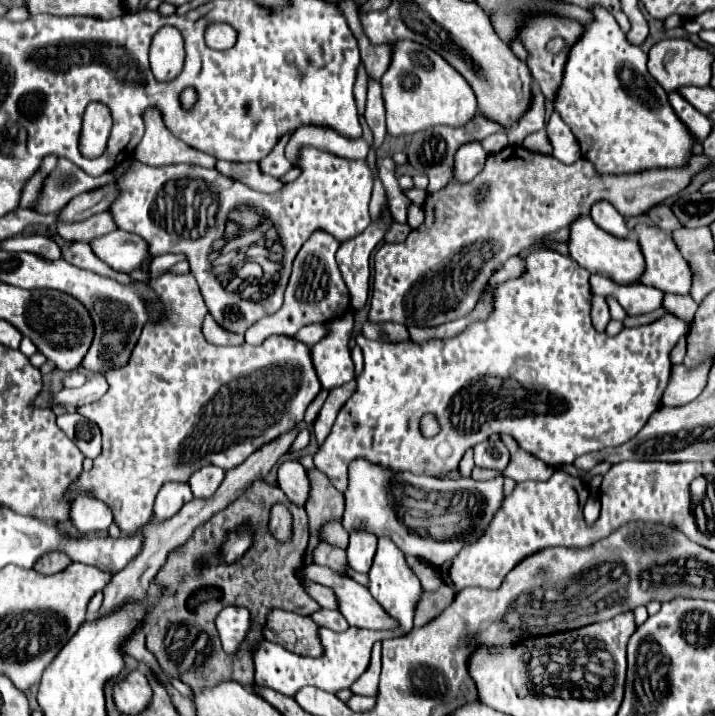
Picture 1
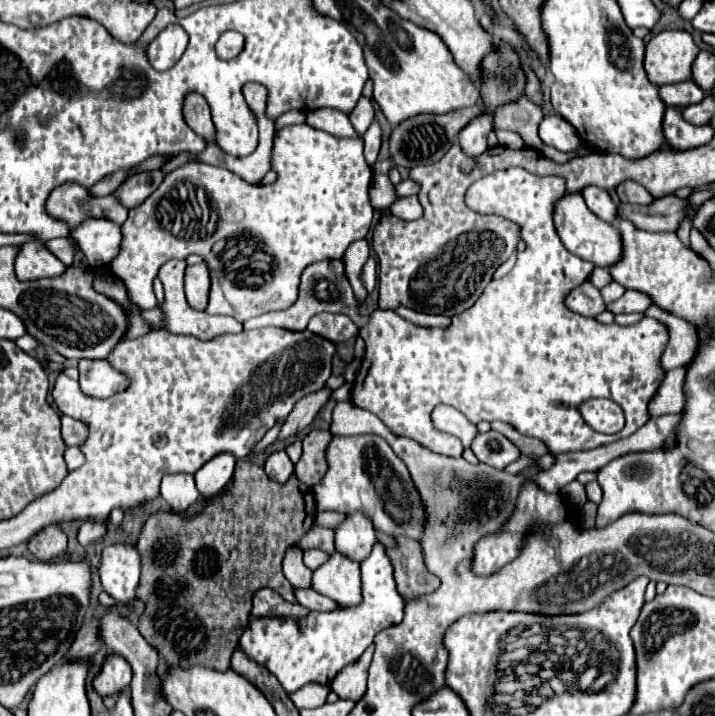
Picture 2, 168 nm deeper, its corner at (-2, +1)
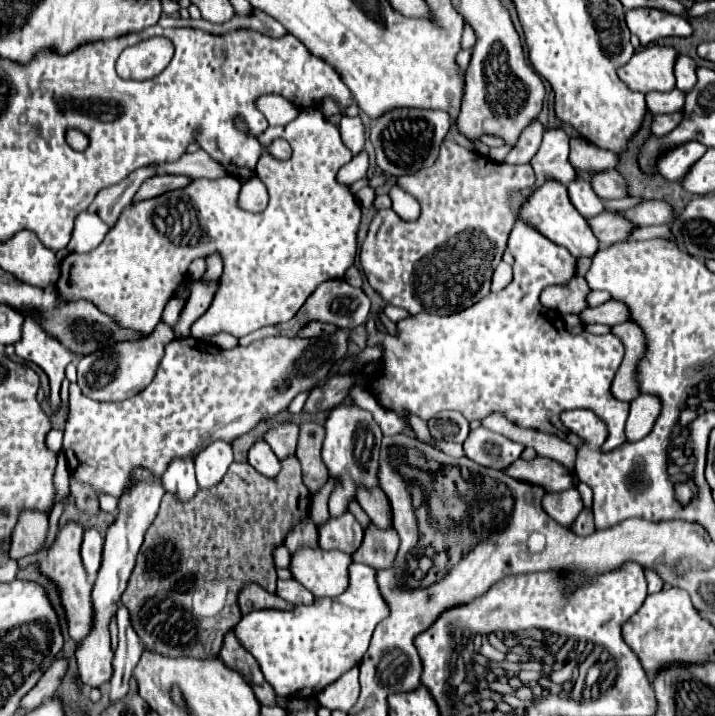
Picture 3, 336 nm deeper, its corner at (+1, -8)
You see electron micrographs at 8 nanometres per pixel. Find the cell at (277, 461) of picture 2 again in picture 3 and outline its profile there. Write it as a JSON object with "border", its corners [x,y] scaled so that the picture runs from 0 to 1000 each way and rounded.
{"border":[[[369,615],[355,617],[355,623],[347,628],[347,645],[375,668],[383,668],[392,659],[392,645]]]}

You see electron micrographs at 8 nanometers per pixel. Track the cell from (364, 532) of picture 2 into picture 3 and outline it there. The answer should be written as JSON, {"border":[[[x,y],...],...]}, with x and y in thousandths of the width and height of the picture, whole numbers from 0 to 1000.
{"border":[[[481,715],[473,723],[462,721],[445,735],[445,763],[450,768],[476,768],[492,774],[506,760],[506,749],[509,740],[490,715]]]}

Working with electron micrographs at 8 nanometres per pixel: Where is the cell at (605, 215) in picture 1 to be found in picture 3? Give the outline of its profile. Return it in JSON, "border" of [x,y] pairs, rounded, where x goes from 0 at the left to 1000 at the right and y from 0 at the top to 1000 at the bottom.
{"border":[[[806,249],[797,254],[797,279],[803,285],[803,291],[817,302],[817,304],[825,304],[825,302],[834,302],[839,296],[845,296],[845,288],[839,282],[839,277],[831,271],[825,254],[814,251],[814,249]]]}

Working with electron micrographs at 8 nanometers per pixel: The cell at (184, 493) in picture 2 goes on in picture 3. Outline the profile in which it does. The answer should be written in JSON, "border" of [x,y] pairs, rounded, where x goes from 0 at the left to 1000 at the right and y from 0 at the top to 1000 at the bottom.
{"border":[[[249,640],[238,645],[238,654],[227,662],[227,676],[232,687],[249,690],[255,701],[266,698],[277,687],[274,665],[271,665],[271,640]]]}

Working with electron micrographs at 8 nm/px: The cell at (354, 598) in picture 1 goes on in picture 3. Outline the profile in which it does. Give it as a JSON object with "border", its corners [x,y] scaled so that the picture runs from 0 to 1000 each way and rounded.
{"border":[[[422,763],[406,779],[408,807],[425,816],[439,832],[476,832],[487,818],[487,791],[492,777],[484,771],[456,771],[445,763]]]}

